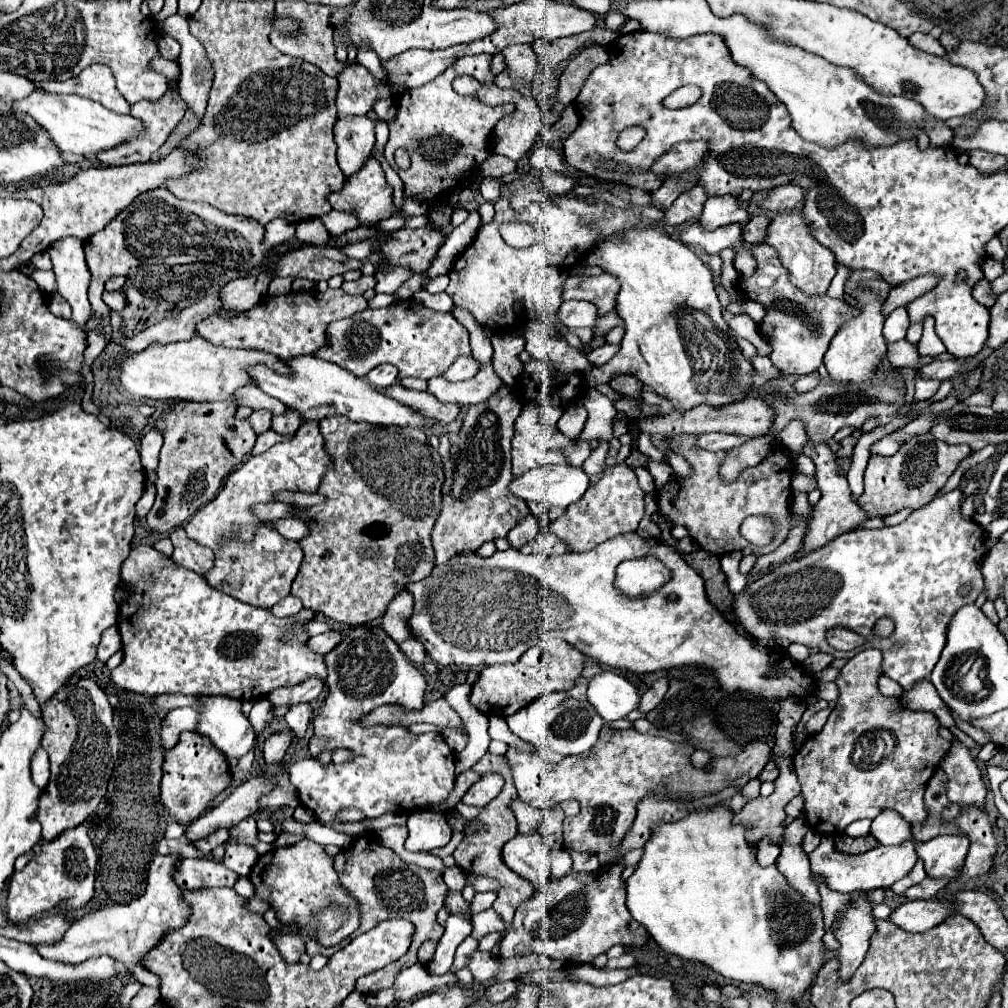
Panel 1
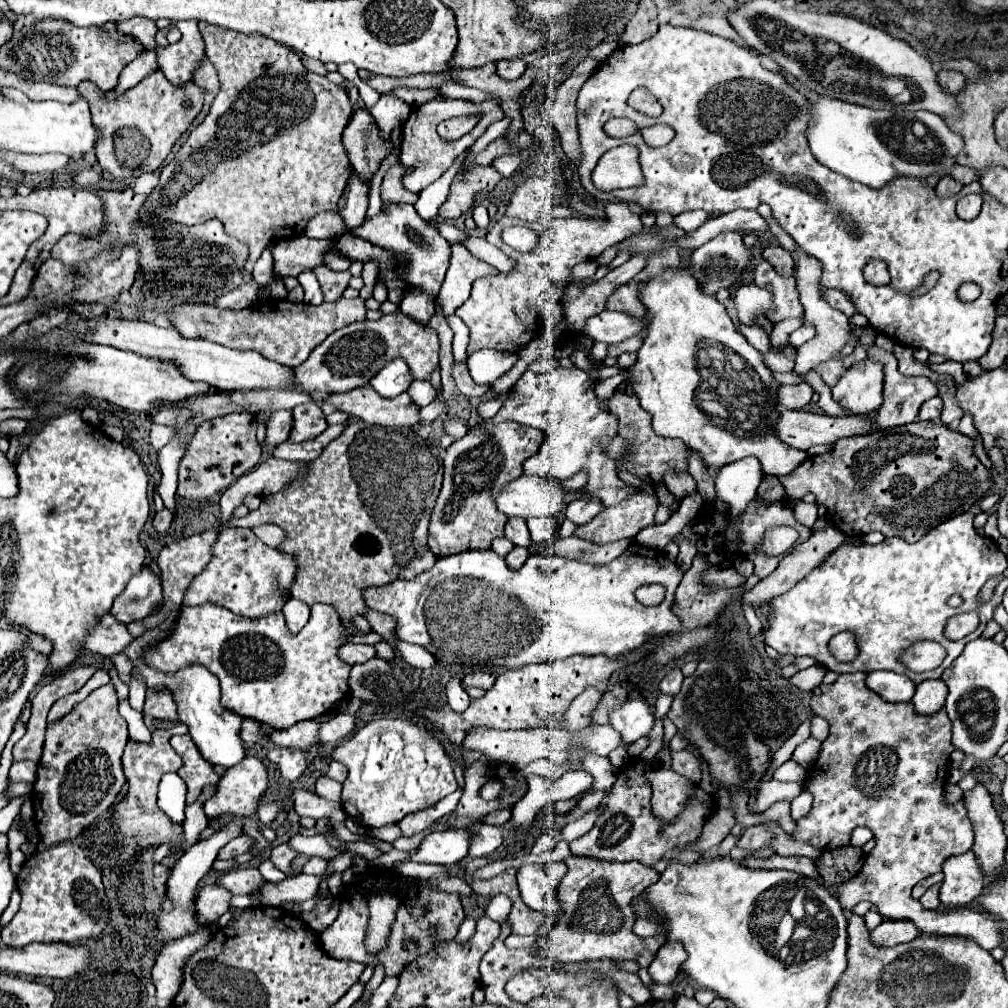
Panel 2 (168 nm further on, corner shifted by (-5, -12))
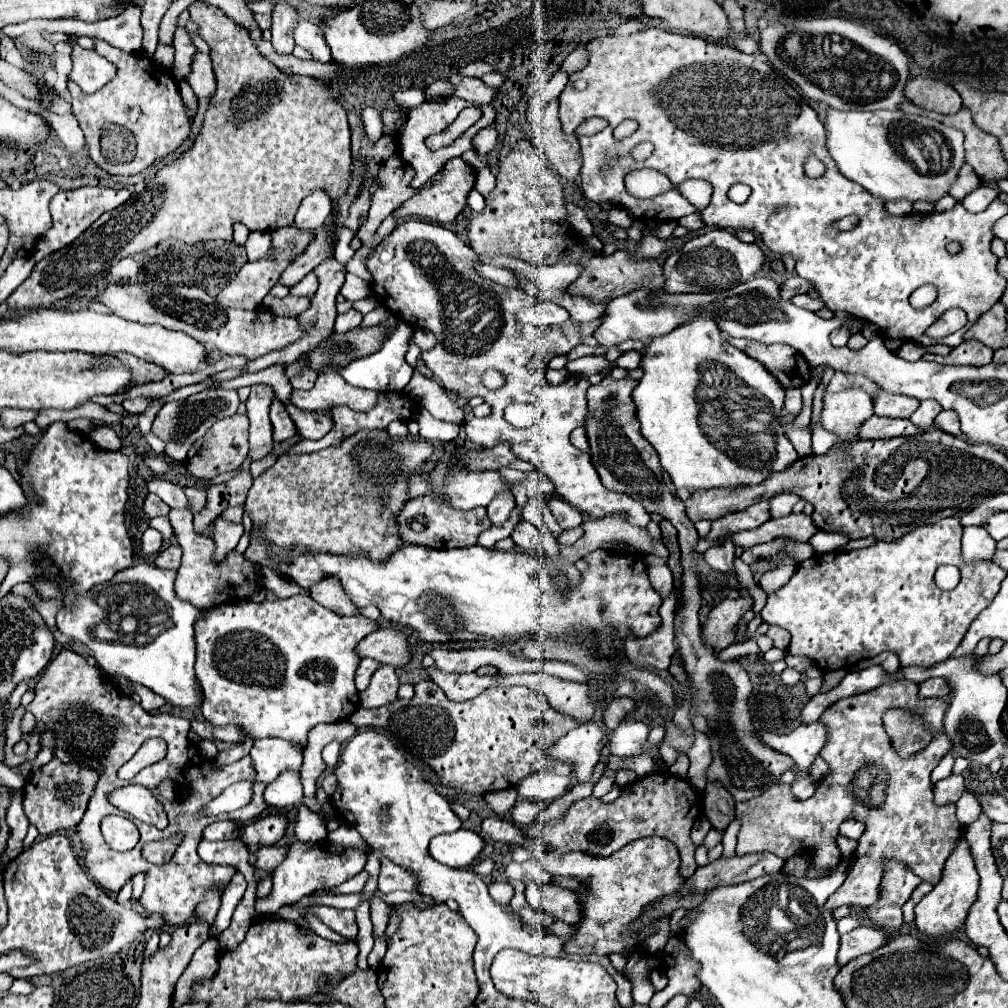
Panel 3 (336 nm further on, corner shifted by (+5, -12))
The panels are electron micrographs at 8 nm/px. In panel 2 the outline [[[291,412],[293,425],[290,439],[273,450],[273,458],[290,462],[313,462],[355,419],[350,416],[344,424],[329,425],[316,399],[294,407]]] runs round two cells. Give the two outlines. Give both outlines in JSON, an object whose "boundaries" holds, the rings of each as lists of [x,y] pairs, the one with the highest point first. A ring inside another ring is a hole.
{"boundaries":[[[[318,400],[294,407],[293,425],[289,442],[304,442],[327,430],[329,424]]],[[[350,416],[344,424],[329,425],[327,430],[324,430],[322,434],[315,436],[315,438],[304,440],[304,442],[284,442],[275,447],[273,458],[288,460],[290,462],[313,462],[332,440],[340,436],[344,432],[344,429],[353,423],[354,419],[353,416]]]]}

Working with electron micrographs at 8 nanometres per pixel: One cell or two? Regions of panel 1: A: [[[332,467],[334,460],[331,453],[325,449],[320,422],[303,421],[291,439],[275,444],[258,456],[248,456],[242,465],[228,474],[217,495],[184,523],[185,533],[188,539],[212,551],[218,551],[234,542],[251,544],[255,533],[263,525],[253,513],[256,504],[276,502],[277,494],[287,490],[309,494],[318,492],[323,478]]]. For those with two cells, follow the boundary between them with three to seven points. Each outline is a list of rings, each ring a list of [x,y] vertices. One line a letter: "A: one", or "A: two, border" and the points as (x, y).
A: one

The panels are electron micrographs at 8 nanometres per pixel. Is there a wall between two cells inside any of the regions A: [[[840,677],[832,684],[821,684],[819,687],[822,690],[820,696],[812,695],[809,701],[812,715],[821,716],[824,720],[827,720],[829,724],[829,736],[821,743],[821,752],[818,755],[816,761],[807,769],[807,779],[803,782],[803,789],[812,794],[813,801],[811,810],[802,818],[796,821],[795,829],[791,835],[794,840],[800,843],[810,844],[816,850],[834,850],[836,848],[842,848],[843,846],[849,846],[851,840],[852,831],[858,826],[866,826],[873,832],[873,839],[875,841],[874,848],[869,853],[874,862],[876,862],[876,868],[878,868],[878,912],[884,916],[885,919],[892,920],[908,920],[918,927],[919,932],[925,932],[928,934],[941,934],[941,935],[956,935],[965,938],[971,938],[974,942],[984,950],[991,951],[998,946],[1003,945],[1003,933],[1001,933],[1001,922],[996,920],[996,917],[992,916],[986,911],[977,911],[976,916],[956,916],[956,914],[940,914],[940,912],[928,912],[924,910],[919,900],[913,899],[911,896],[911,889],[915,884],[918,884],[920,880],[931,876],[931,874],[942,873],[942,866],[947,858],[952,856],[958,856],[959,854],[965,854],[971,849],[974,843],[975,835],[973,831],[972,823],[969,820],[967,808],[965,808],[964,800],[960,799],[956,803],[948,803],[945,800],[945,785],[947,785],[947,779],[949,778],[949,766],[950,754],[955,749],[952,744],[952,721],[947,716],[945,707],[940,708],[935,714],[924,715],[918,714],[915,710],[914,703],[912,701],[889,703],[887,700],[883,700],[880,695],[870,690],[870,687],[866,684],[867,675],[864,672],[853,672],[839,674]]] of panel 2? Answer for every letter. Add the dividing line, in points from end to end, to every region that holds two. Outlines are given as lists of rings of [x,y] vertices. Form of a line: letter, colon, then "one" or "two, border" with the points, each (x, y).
A: one

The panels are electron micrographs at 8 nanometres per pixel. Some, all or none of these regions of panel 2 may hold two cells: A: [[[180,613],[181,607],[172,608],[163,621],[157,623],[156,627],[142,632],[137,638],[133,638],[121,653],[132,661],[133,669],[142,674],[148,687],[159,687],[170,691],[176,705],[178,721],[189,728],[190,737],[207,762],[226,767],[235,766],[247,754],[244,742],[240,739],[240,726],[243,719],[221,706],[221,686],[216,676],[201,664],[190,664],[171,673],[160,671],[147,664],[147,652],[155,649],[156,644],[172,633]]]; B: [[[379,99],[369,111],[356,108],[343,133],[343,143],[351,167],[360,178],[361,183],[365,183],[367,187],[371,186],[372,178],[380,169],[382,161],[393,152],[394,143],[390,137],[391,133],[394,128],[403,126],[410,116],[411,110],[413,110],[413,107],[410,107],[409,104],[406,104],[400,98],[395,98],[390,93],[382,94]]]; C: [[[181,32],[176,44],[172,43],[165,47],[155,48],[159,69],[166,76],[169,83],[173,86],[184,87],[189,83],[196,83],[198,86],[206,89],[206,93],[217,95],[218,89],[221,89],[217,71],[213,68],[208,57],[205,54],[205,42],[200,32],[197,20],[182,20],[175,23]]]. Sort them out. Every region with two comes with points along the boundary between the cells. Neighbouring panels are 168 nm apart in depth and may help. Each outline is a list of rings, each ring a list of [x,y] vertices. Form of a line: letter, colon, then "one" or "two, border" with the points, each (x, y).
A: one
B: two, border (369, 110), (379, 128), (380, 134), (382, 136), (389, 136)
C: two, border (206, 57), (194, 73), (195, 82)

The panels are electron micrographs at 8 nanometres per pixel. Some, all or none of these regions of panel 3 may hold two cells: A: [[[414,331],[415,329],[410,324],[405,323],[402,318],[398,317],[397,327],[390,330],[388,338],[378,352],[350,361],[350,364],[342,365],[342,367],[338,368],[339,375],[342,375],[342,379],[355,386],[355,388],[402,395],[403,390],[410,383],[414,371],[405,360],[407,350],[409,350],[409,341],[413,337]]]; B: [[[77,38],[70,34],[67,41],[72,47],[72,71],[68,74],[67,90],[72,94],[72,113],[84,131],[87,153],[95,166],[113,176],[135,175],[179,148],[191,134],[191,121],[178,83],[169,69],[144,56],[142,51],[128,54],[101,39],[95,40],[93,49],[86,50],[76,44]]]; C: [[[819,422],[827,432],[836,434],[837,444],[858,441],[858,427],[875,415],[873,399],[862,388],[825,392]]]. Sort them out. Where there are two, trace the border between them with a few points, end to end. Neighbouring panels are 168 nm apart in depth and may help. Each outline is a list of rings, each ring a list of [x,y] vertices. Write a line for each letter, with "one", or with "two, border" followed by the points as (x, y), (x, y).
A: one
B: two, border (92, 49), (109, 60), (114, 65), (116, 73), (101, 88), (91, 93), (69, 81)
C: one

